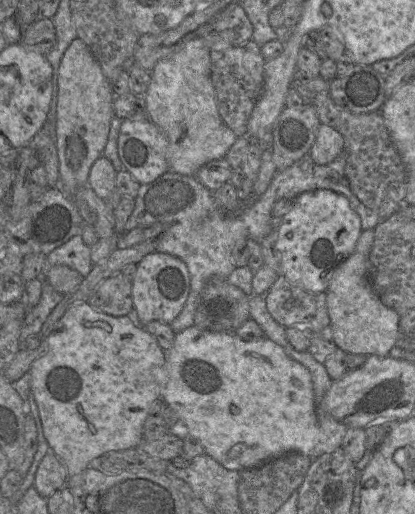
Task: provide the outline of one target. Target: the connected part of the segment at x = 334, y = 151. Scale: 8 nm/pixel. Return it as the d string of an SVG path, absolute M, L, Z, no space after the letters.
M321 124L309 154L316 165L323 166L333 162L344 155L343 136L330 126Z

